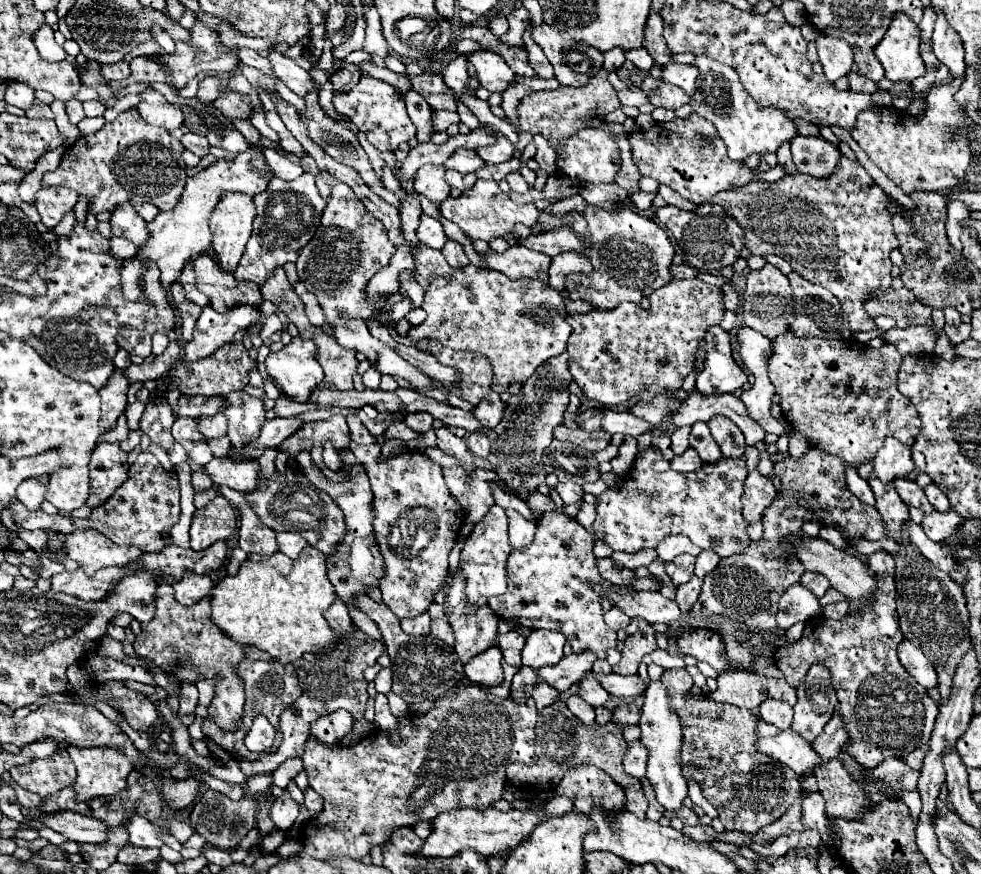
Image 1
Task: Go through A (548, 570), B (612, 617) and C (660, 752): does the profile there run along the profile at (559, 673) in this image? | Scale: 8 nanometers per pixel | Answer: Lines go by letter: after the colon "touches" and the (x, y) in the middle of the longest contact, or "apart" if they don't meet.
A: touches (589, 652)
B: apart
C: apart

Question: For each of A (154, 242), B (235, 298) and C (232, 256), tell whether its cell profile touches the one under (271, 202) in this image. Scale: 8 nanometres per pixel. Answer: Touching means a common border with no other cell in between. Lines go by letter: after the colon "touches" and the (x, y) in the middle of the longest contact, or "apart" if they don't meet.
A: touches (264, 188)
B: touches (245, 280)
C: touches (250, 234)

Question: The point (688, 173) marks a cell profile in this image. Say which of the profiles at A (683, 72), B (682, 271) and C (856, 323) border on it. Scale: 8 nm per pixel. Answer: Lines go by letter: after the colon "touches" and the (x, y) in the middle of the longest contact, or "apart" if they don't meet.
A: apart
B: apart
C: touches (731, 189)

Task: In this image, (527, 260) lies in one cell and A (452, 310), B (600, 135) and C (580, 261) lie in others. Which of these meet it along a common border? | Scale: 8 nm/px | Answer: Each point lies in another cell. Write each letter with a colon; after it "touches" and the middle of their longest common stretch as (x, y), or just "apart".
A: touches (512, 278)
B: apart
C: touches (549, 269)

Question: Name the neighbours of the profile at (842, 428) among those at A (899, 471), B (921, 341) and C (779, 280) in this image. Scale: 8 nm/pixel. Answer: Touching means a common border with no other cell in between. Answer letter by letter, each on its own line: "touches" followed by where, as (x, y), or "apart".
A: touches (883, 442)
B: touches (895, 346)
C: touches (780, 334)

